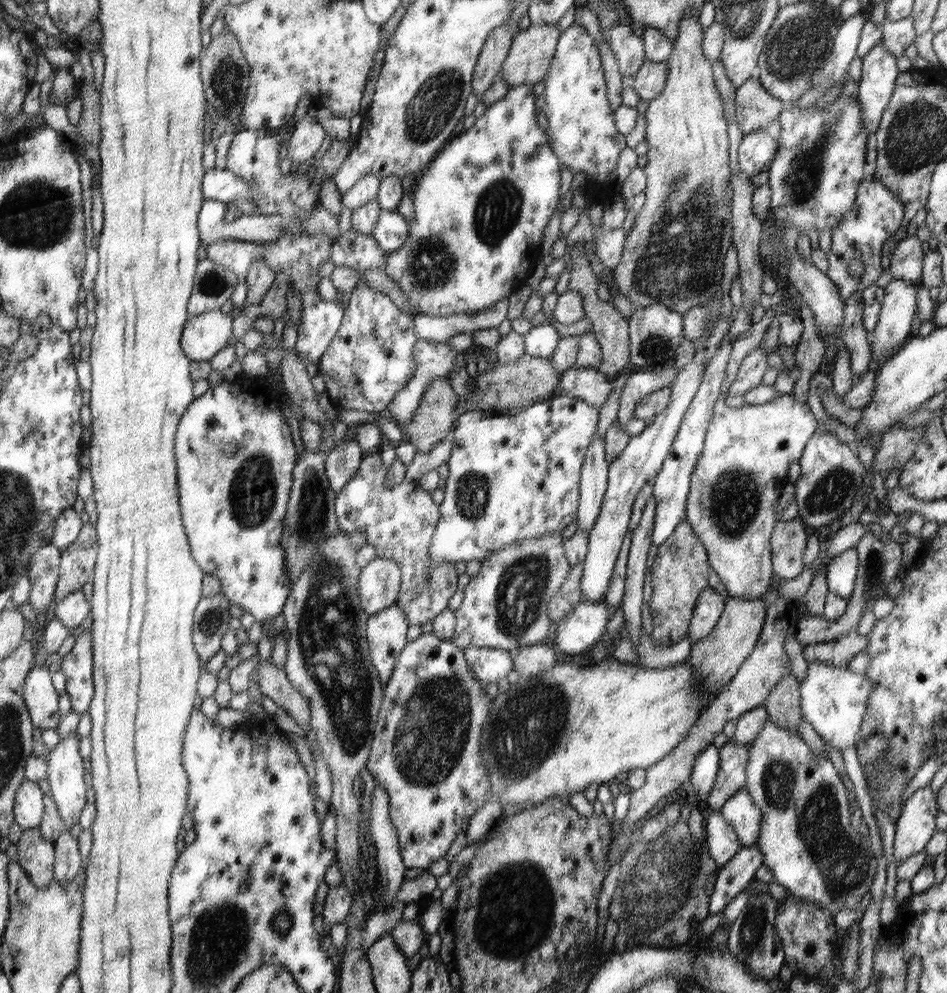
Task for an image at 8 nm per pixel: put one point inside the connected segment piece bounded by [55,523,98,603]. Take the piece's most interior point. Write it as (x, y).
(78, 566)

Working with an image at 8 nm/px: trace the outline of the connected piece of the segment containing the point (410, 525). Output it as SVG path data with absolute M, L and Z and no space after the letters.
M381 448L364 452L354 478L349 480L340 492L337 492L335 498L336 519L338 519L340 530L344 532L364 531L367 543L376 548L376 557L390 559L399 564L402 569L402 587L397 604L406 613L412 626L414 624L422 625L447 610L448 600L458 589L459 575L455 564L451 562L441 562L436 568L429 564L428 546L442 512L438 503L433 501L433 496L424 491L418 481L404 479L404 482L388 487L388 476L392 476L392 465L390 467L384 465Z

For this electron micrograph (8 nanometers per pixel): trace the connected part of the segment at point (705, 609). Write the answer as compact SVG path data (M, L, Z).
M709 586L699 595L699 600L695 604L695 612L691 616L691 624L687 632L687 637L692 644L707 638L715 630L720 615L723 614L726 606L726 600Z

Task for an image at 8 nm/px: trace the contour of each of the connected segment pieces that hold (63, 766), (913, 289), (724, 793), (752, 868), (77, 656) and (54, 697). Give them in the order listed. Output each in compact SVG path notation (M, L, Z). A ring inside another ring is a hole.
M75 733L75 735L60 739L59 743L47 755L49 794L62 817L63 831L70 831L74 824L78 824L80 812L86 806L86 782L84 782L86 770L84 770L84 758L78 752L78 738L76 738L76 735Z
M893 278L883 289L885 295L879 319L876 328L870 332L869 337L873 366L890 358L910 338L910 330L913 330L912 320L916 316L916 308L919 308L919 290L918 286L914 286L914 282Z
M732 740L719 749L719 774L706 802L713 811L720 810L726 800L745 788L749 750L749 745Z
M756 844L750 847L741 847L741 849L735 854L734 859L726 866L722 866L719 870L716 882L714 884L712 895L709 902L709 913L716 915L728 904L735 900L736 896L739 896L746 887L755 881L756 871L763 865L763 852L756 846Z
M91 628L86 633L77 634L72 650L61 657L61 672L65 674L65 689L71 700L71 711L82 714L89 712L91 700L94 698L94 645L92 644Z
M45 665L33 667L23 689L32 724L41 731L56 729L61 715L59 692L54 688L48 668Z

